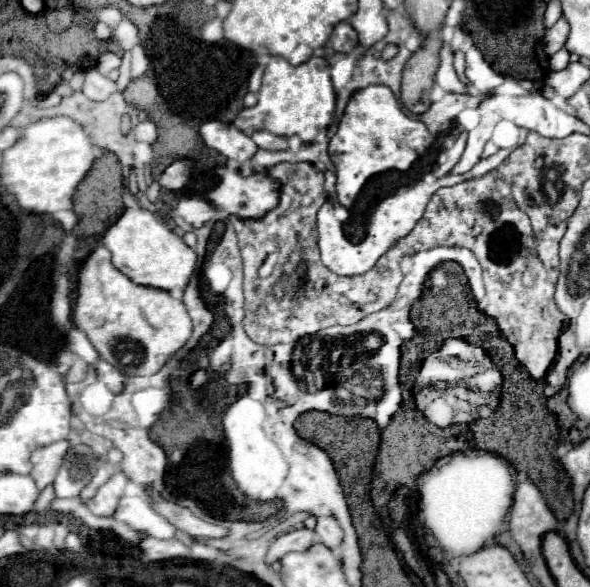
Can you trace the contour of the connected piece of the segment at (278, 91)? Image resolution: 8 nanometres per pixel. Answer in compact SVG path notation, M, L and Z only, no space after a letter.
M271 58L263 74L263 86L259 90L259 102L253 108L243 108L233 124L251 134L261 128L277 136L299 136L303 144L309 144L325 130L335 114L335 92L329 76L329 62L325 58L309 58L299 66L291 66L285 58Z

